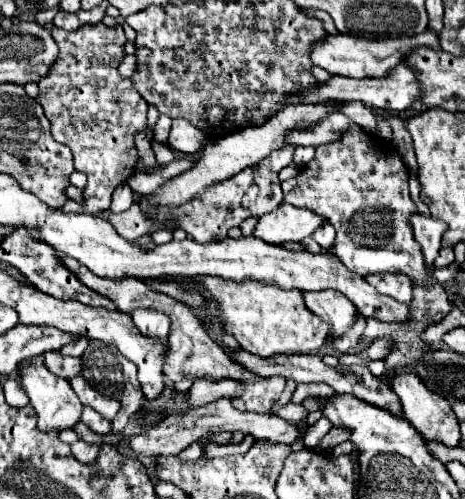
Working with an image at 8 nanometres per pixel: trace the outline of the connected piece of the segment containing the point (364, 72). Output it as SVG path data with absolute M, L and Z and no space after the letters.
M423 32L423 36L413 36L411 40L363 40L359 36L347 36L347 34L327 34L323 40L313 44L311 50L311 62L313 66L321 66L329 74L339 76L351 76L351 78L363 78L363 76L385 76L391 68L395 68L399 62L403 62L403 56L413 46L431 46L439 50L439 36L433 32Z

